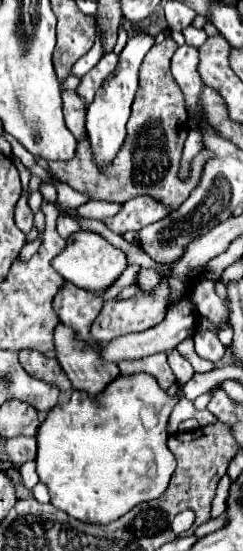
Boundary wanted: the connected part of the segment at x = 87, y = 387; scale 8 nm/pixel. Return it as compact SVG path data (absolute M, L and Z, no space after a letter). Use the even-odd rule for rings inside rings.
M62 323L54 328L54 342L58 352L58 362L68 374L72 388L86 392L90 398L96 398L106 390L110 382L120 376L116 364L102 362L98 358L98 350L84 350L84 342L74 340L74 332Z

